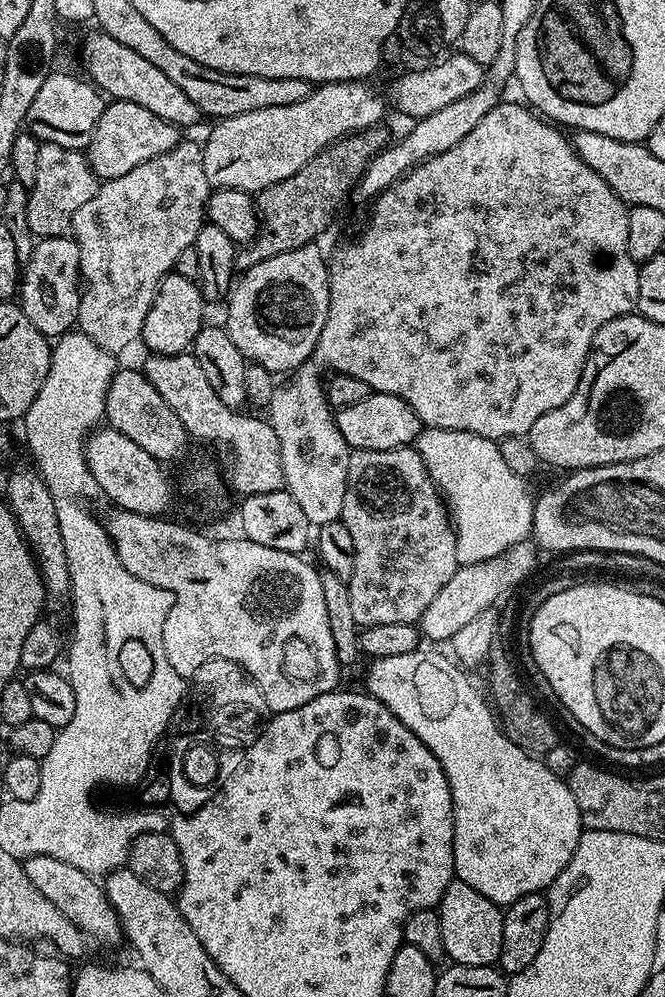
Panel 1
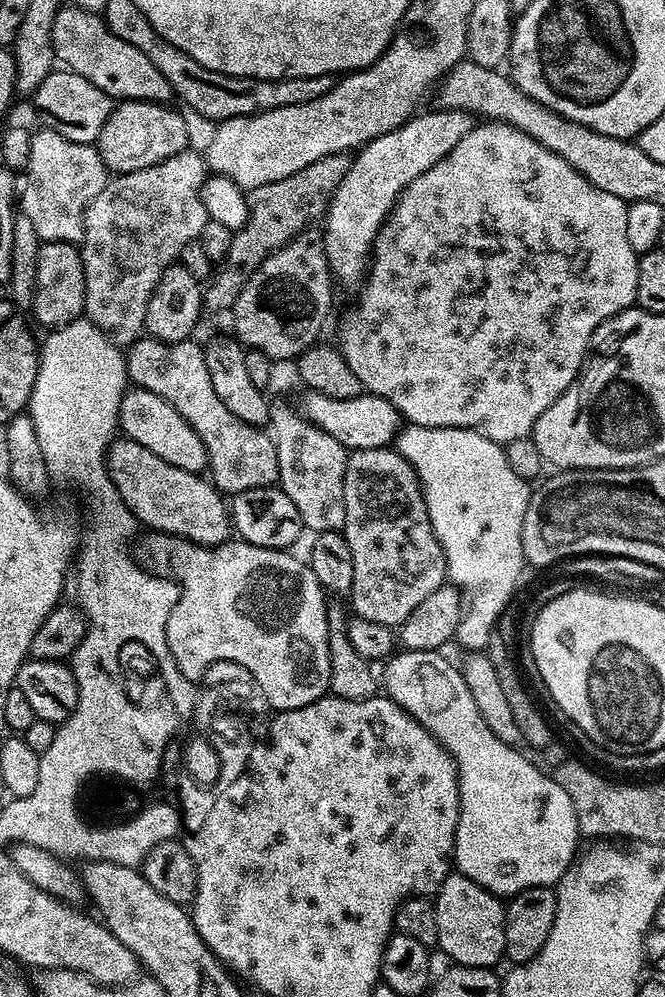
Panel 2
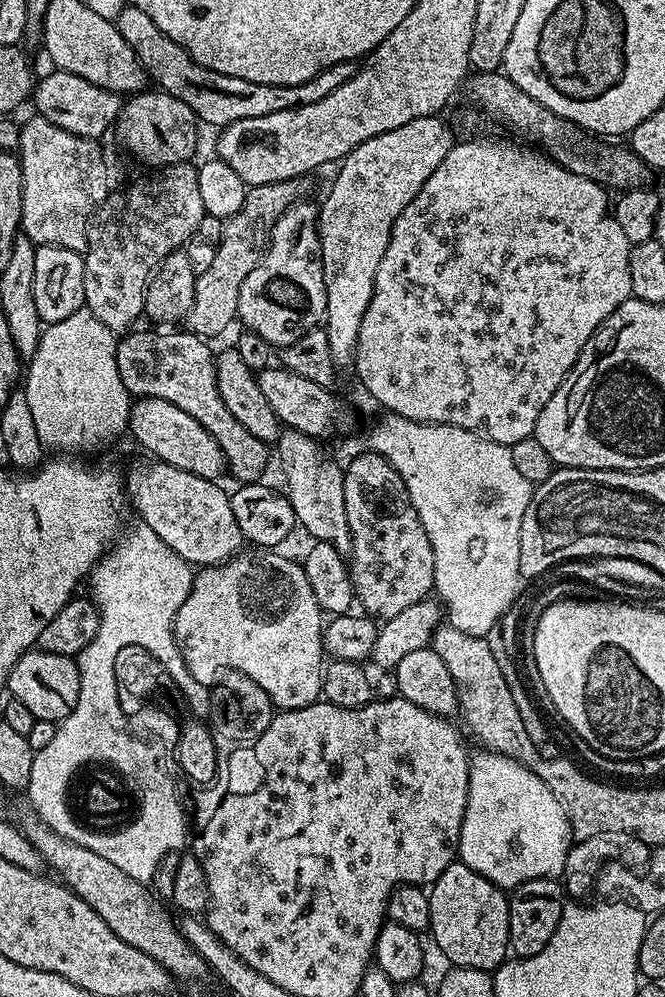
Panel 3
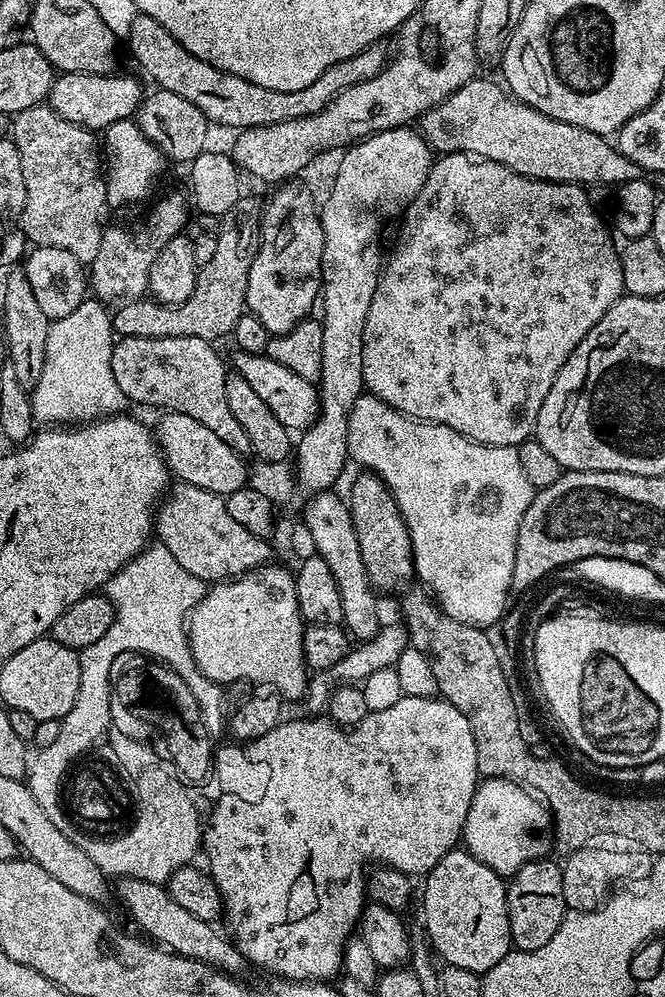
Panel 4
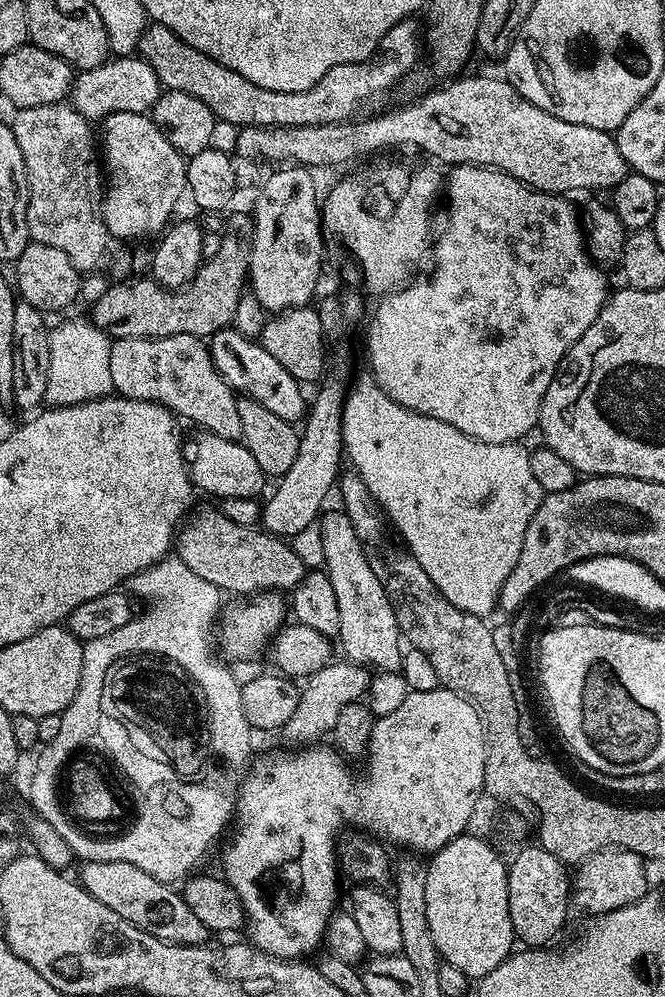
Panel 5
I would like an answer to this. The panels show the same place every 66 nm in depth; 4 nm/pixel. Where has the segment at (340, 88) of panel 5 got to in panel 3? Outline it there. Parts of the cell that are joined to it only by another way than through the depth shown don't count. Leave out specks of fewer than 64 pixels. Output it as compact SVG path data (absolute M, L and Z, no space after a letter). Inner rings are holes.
M126 6L114 21L118 34L134 50L134 54L142 62L144 71L148 73L151 83L161 92L168 92L174 98L186 102L190 110L194 110L199 123L213 123L221 130L228 124L238 122L242 118L262 118L262 114L274 114L278 110L297 108L318 102L318 98L326 98L326 94L334 94L342 82L346 82L357 72L358 68L351 60L330 66L322 70L314 78L294 86L274 86L262 82L246 82L246 78L234 78L230 74L218 74L190 58L188 51L178 42L174 42L146 15L146 10Z

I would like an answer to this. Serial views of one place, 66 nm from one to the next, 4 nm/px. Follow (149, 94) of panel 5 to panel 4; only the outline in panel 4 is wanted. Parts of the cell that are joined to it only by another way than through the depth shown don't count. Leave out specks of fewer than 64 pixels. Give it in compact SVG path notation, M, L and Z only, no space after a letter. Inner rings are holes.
M61 72L52 84L47 103L62 118L66 118L66 122L74 122L83 128L105 130L119 120L133 119L146 95L145 89L140 89L134 77L120 75Z

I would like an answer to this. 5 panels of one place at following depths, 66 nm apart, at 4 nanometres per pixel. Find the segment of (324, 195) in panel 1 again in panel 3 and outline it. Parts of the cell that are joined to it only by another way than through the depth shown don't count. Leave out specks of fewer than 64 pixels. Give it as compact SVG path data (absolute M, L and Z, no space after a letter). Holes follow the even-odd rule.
M311 179L283 180L269 184L253 184L245 191L244 201L238 214L223 221L223 232L216 244L214 263L210 270L196 277L196 293L194 306L186 321L187 331L196 336L213 338L220 336L232 320L237 319L238 294L242 294L242 282L246 282L246 274L258 266L260 257L264 255L272 235L272 228L278 222L280 215L292 204L301 203L304 196L311 190Z

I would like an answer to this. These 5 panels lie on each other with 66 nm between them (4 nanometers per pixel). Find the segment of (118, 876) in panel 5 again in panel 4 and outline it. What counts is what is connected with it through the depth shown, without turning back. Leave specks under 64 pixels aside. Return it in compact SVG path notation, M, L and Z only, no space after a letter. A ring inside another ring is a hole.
M121 877L117 881L117 888L115 885L115 893L116 890L118 892L118 896L120 899L123 900L125 908L128 910L131 918L145 931L143 932L147 937L150 937L151 939L154 939L155 941L158 941L161 945L164 945L166 948L168 948L169 951L172 951L175 955L184 956L184 957L190 957L194 958L196 961L202 961L203 964L208 964L212 966L213 968L219 969L221 972L225 972L228 975L241 975L241 971L245 968L247 969L248 963L245 959L244 955L240 951L237 950L235 944L231 941L231 939L228 939L225 935L224 937L215 929L216 926L211 922L204 919L200 919L194 916L194 914L187 913L185 909L182 908L182 906L178 905L178 902L174 902L172 898L170 898L167 889L161 885L156 883L150 883L146 882L144 879L136 879L136 878L128 878L128 877Z

